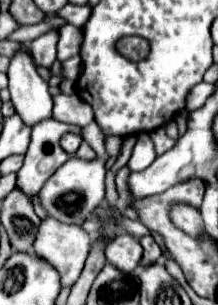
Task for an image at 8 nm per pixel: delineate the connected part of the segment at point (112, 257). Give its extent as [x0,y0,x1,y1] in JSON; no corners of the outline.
[106,234,142,274]

